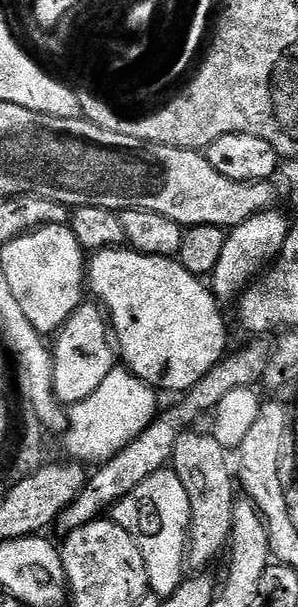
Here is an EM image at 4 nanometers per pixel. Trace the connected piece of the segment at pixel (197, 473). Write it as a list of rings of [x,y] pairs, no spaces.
[[[190,429],[179,436],[173,445],[170,466],[177,473],[185,493],[189,497],[191,530],[189,532],[189,563],[203,567],[228,546],[231,537],[231,518],[235,512],[236,496],[231,493],[233,471],[227,468],[228,452],[217,443],[211,433],[202,435],[198,429]]]

